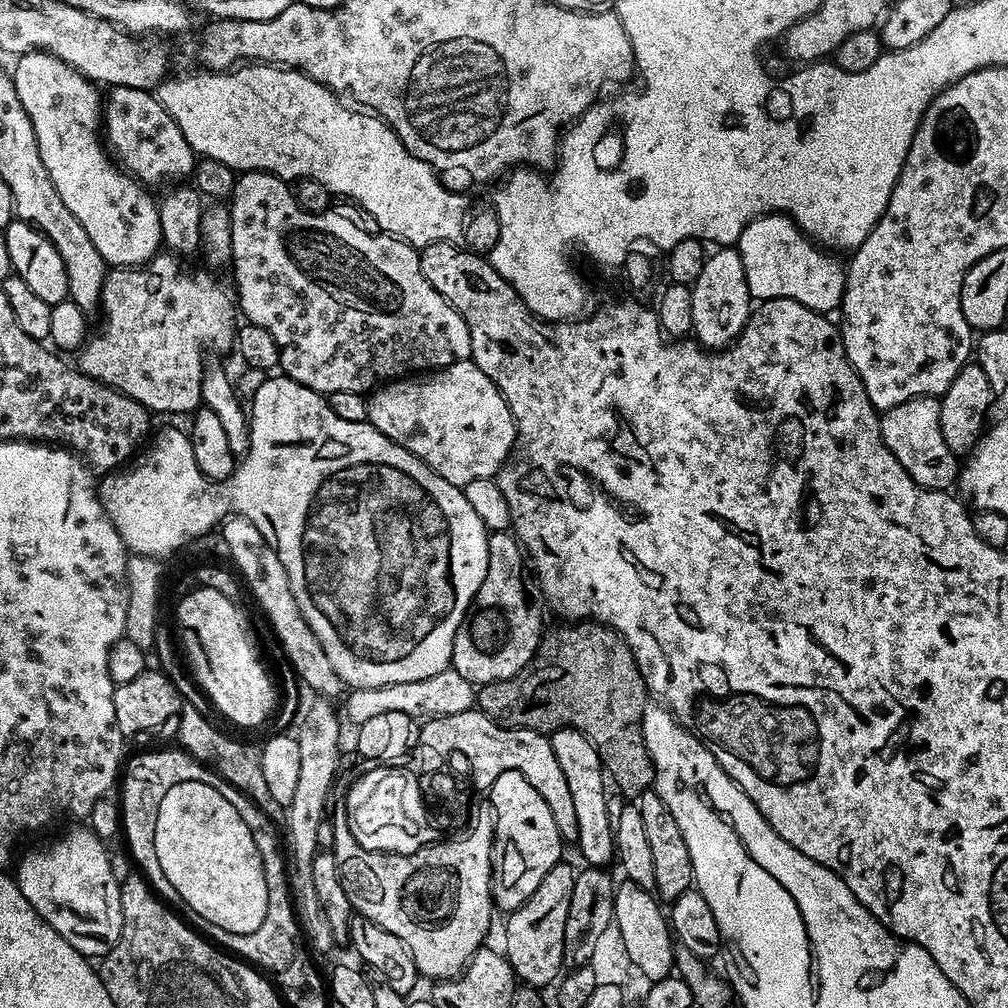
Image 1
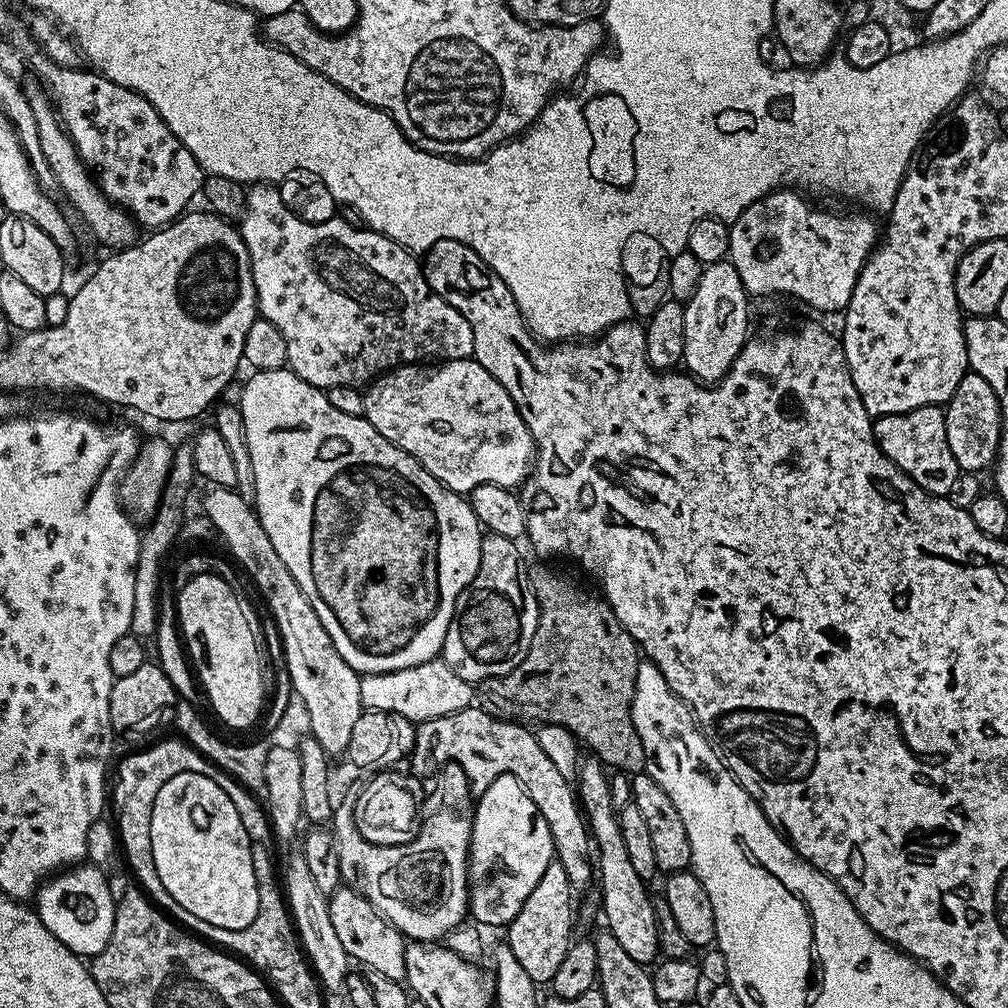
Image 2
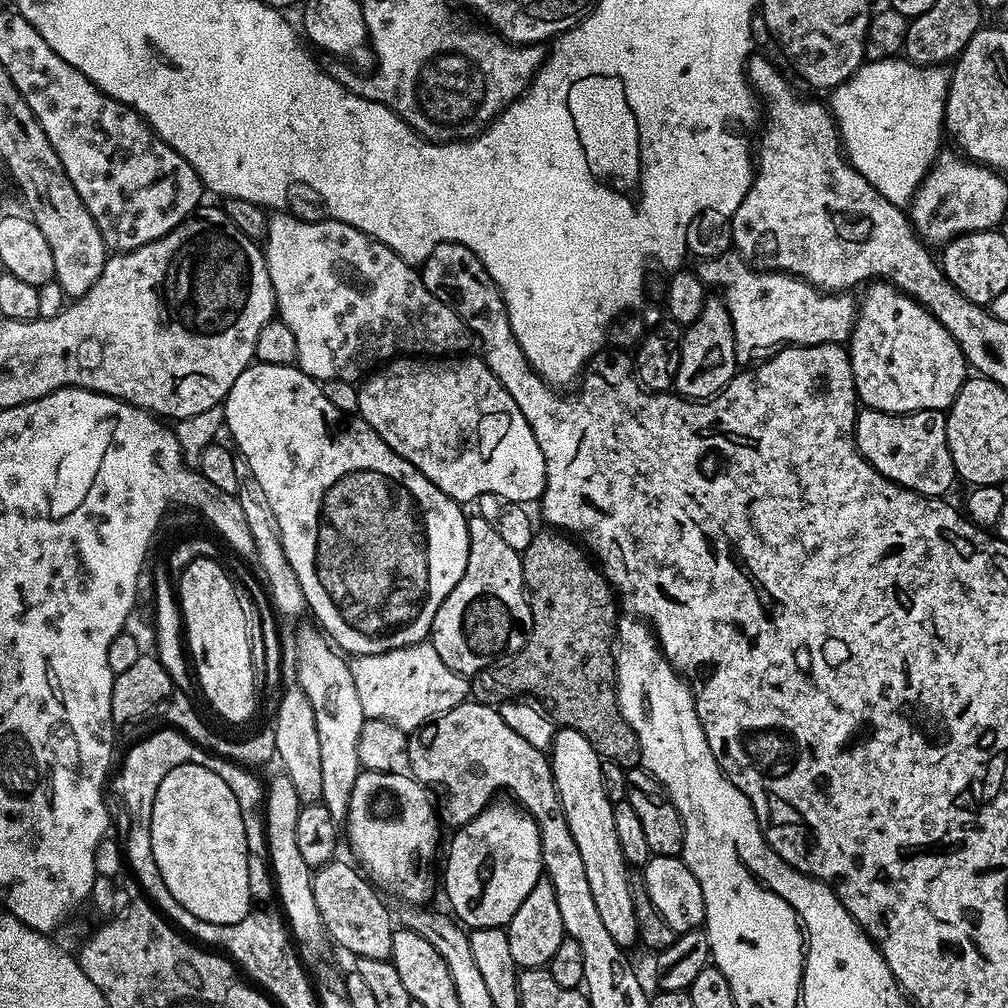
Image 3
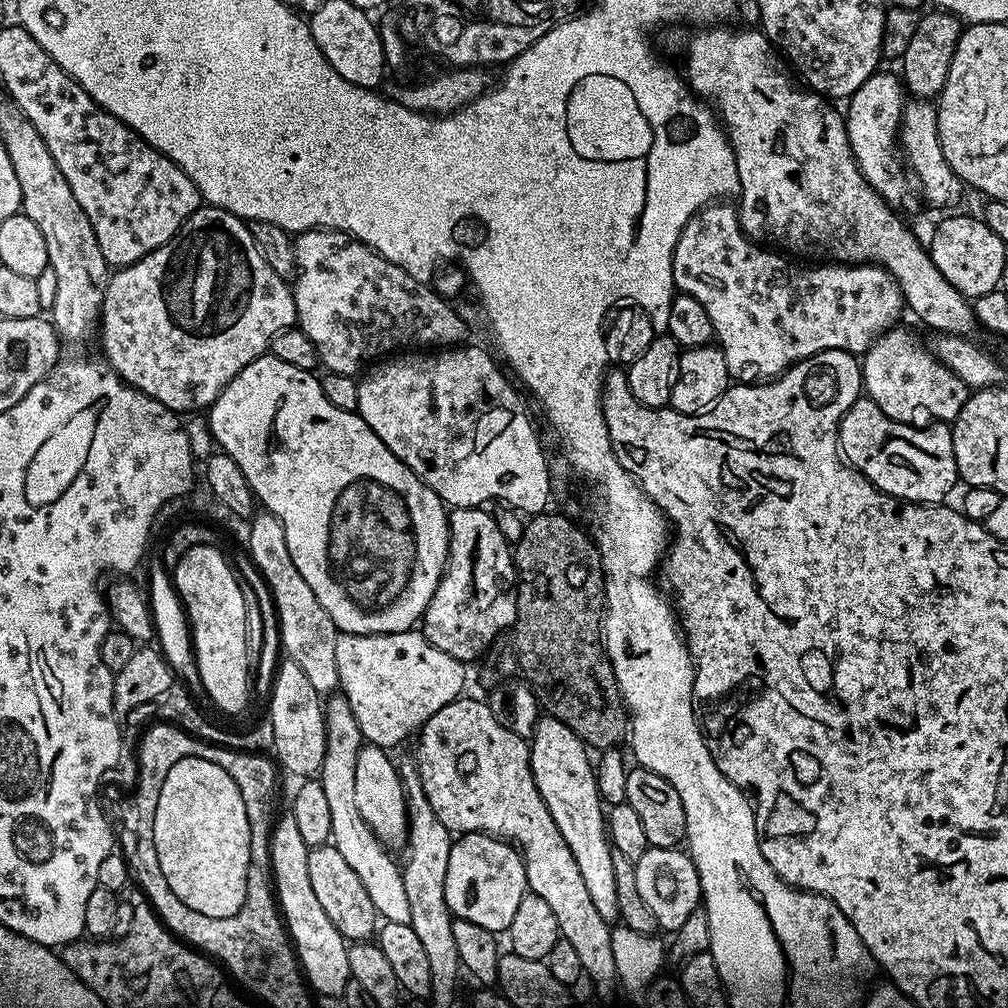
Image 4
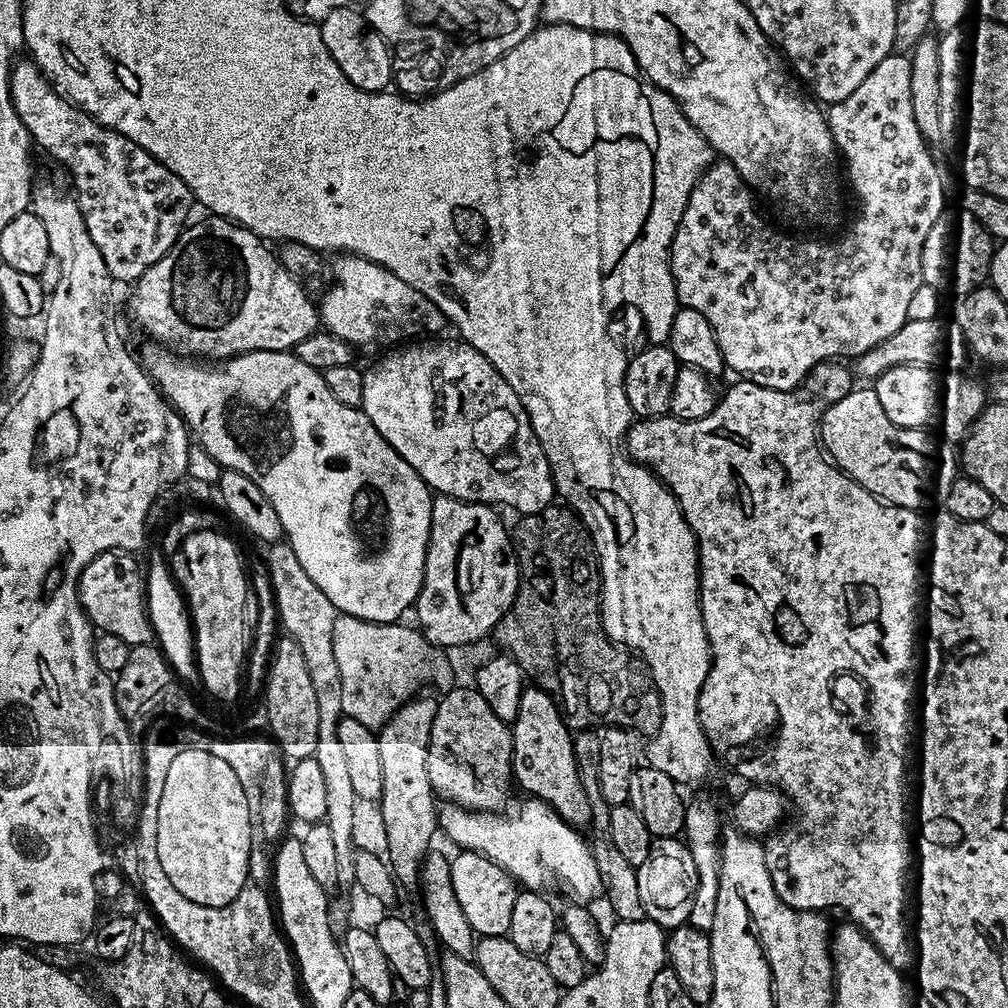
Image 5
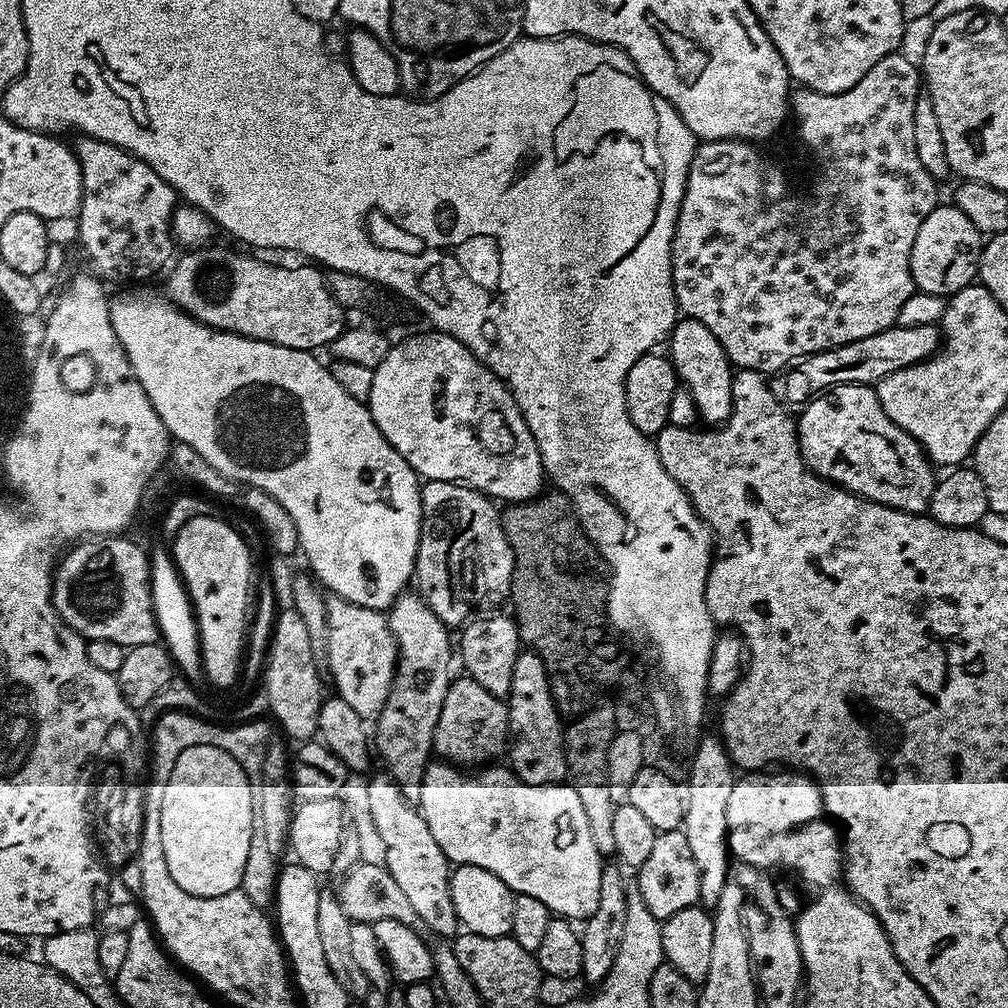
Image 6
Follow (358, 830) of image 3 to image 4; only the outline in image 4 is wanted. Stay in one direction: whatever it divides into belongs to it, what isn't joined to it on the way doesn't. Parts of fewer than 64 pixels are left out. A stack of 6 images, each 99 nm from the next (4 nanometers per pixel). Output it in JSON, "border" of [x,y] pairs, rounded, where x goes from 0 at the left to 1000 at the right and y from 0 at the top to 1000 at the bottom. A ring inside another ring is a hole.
{"border":[[[362,737],[355,748],[355,760],[351,760],[351,781],[355,804],[359,812],[363,812],[367,823],[371,823],[371,827],[381,836],[382,841],[394,843],[393,841],[402,840],[405,831],[405,795],[401,792],[401,780],[394,759],[389,759],[385,750],[388,749],[374,738]]]}

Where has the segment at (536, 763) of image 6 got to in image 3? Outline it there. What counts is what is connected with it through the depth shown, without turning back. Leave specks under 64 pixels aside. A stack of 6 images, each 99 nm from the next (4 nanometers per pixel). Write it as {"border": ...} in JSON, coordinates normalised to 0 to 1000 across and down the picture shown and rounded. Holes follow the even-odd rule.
{"border":[[[553,721],[546,743],[546,757],[550,780],[562,808],[562,817],[565,819],[565,827],[569,827],[569,836],[573,838],[573,847],[577,847],[577,855],[581,855],[581,872],[585,875],[585,887],[589,887],[589,899],[593,899],[593,907],[597,910],[605,931],[609,931],[615,940],[626,941],[626,937],[630,938],[633,933],[633,911],[629,909],[629,891],[625,887],[623,874],[625,858],[617,847],[613,826],[609,823],[609,797],[602,790],[602,781],[599,779],[597,752],[591,747],[589,740],[585,740],[585,736],[581,736],[581,732],[573,728],[573,724]]]}

